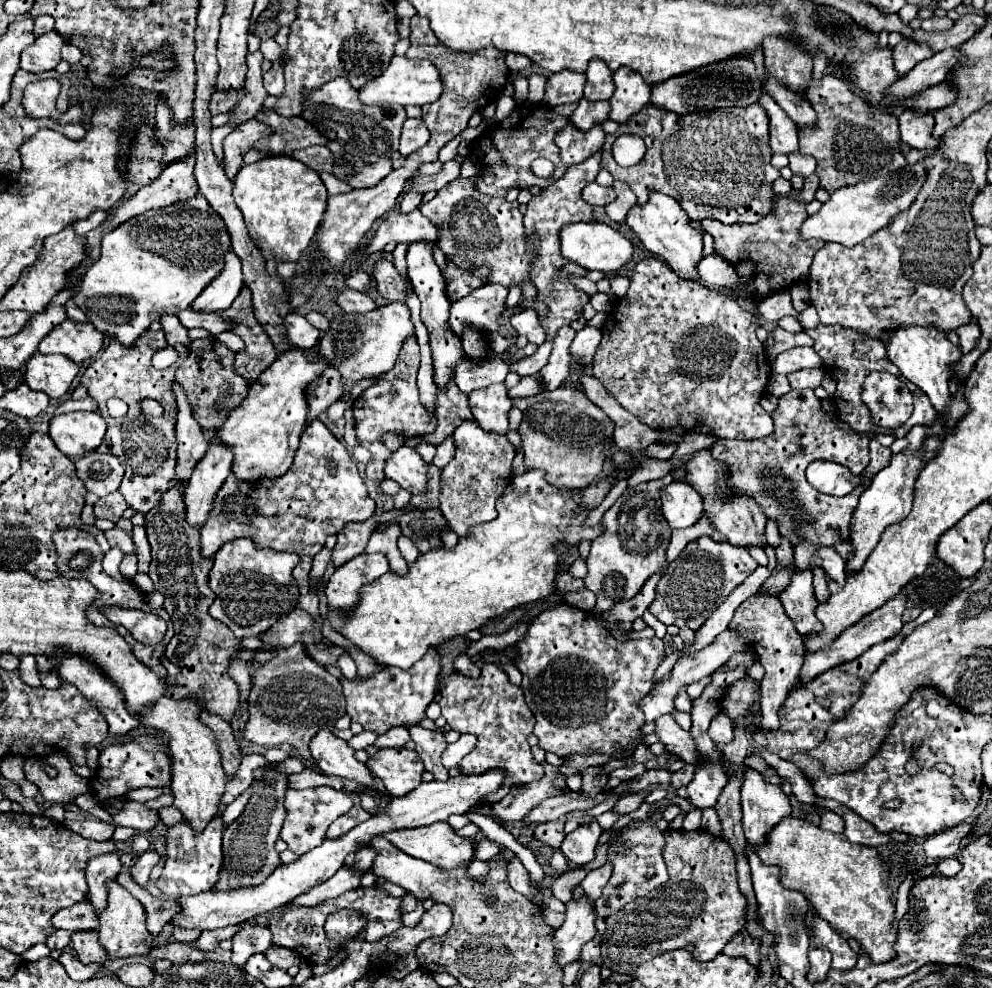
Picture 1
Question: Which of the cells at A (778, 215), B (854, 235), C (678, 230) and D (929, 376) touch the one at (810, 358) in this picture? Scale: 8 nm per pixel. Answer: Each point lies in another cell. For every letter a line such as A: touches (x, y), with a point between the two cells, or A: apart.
A: apart
B: apart
C: apart
D: apart

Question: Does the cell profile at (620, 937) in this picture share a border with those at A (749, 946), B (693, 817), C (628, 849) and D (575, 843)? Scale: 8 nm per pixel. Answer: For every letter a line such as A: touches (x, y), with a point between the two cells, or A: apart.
A: touches (729, 941)
B: touches (689, 830)
C: touches (653, 889)
D: apart

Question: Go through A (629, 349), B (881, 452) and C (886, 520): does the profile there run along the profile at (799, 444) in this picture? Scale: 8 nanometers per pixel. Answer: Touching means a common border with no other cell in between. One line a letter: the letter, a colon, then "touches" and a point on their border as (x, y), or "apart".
A: touches (753, 439)
B: touches (869, 457)
C: touches (849, 524)

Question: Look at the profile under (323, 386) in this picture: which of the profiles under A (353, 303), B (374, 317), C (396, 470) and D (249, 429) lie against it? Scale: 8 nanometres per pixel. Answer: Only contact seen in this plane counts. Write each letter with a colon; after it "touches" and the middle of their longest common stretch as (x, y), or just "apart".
A: apart
B: touches (340, 379)
C: apart
D: touches (306, 396)

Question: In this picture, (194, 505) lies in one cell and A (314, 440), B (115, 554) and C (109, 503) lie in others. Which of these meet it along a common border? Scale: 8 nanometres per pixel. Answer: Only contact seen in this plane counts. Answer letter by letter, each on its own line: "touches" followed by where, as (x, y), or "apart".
A: touches (214, 500)
B: apart
C: apart

